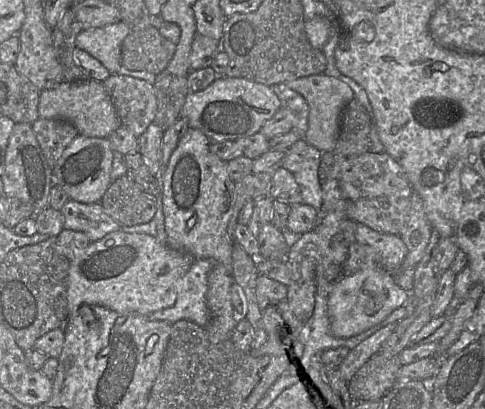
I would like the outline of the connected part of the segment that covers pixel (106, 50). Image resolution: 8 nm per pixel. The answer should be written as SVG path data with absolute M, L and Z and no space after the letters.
M118 21L104 27L82 29L76 37L76 47L100 61L111 74L122 67L122 43L132 27Z

